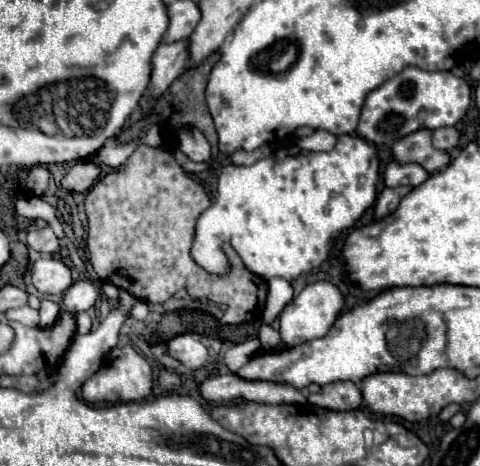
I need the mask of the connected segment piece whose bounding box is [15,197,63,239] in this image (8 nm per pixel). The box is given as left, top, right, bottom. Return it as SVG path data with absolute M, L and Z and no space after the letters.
M23 197L23 199L17 199L15 209L17 209L19 215L23 215L27 219L39 219L39 217L45 219L51 225L51 229L55 231L55 235L59 239L63 239L63 225L59 223L59 219L55 215L55 209L47 201L43 201L41 197L29 197L29 199Z

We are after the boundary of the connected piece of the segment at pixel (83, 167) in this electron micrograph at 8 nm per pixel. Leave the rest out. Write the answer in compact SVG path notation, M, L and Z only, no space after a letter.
M79 161L65 173L61 185L75 193L87 193L93 187L95 177L99 177L99 167L93 161Z

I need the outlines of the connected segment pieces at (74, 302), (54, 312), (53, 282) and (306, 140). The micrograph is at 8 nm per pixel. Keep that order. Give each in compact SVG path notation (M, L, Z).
M91 279L75 281L65 291L65 297L63 297L63 303L61 303L61 311L71 311L71 313L87 311L89 307L95 305L101 289L103 289L103 283L99 279L95 279L95 281L91 281Z
M41 299L41 309L39 309L39 315L41 315L41 327L51 327L55 317L59 315L59 303L55 299Z
M37 259L31 271L31 283L43 295L61 295L71 283L69 267L59 259Z
M315 131L311 137L303 137L297 141L297 145L305 151L331 151L335 143L337 143L337 137L329 131Z

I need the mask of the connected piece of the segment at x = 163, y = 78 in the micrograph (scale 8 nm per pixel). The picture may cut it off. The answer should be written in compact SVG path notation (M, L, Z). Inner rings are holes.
M177 41L177 43L161 43L153 57L151 57L151 91L149 99L157 101L169 85L183 73L185 65L189 59L187 51L187 41Z

